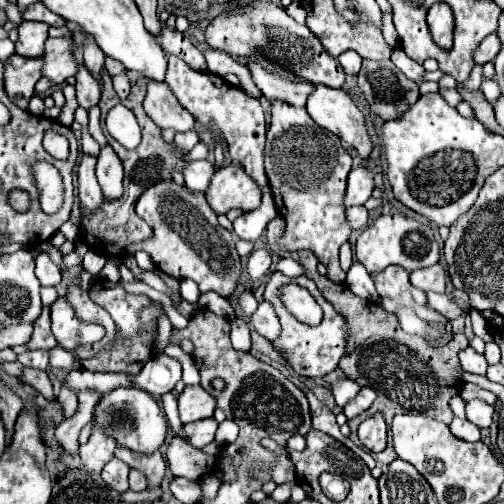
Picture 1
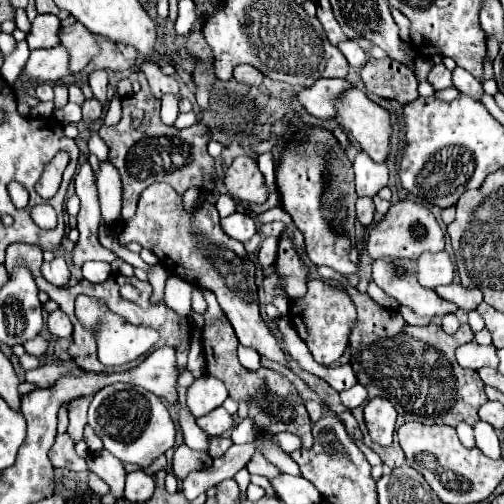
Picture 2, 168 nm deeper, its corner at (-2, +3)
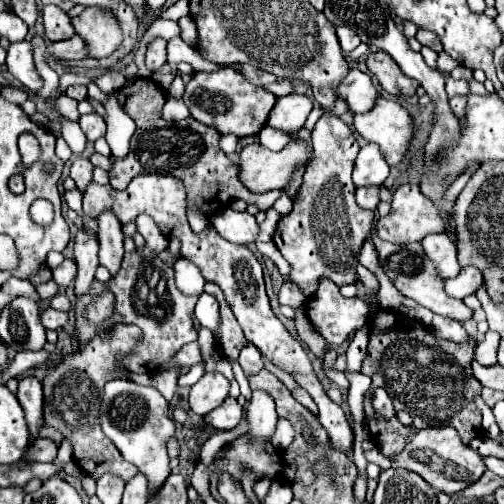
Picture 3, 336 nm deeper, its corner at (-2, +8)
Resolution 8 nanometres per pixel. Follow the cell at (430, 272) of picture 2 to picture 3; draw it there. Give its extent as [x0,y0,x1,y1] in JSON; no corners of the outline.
[421,234,461,280]

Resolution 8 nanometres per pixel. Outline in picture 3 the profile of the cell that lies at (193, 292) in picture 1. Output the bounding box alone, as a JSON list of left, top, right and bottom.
[195,294,219,330]

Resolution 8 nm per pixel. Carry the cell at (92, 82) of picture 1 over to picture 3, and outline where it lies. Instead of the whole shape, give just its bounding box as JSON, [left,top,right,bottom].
[79,114,105,142]

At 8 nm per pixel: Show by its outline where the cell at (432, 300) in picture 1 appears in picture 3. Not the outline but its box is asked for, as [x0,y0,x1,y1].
[445,266,483,300]

